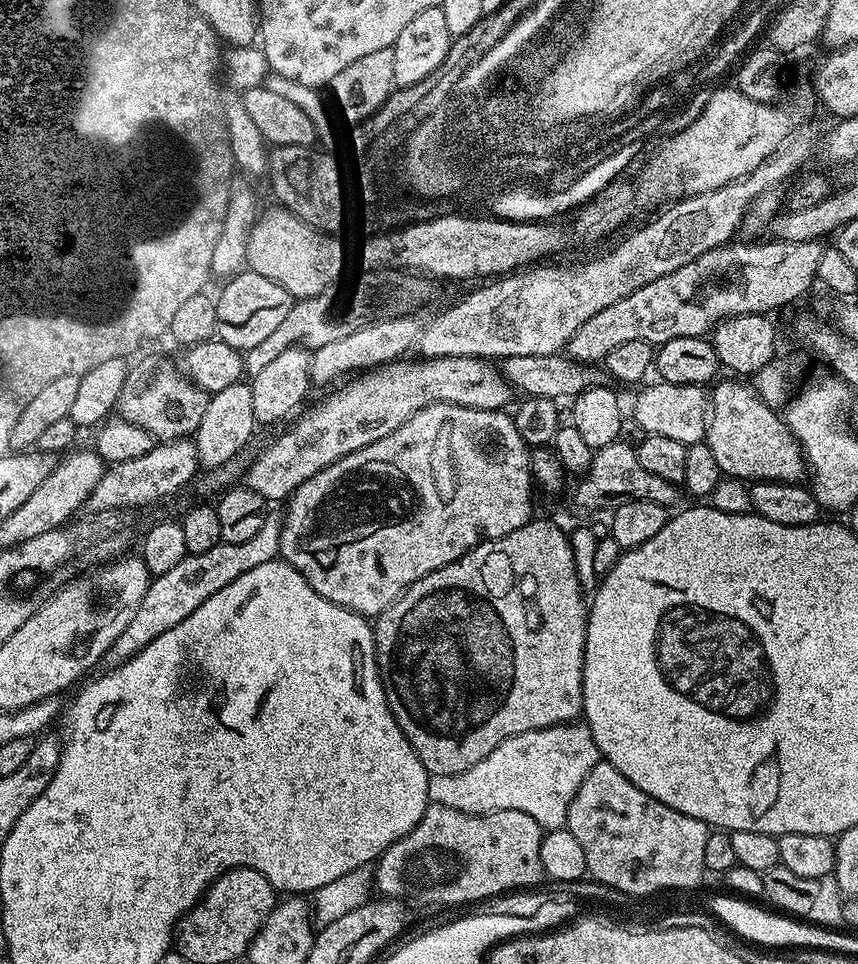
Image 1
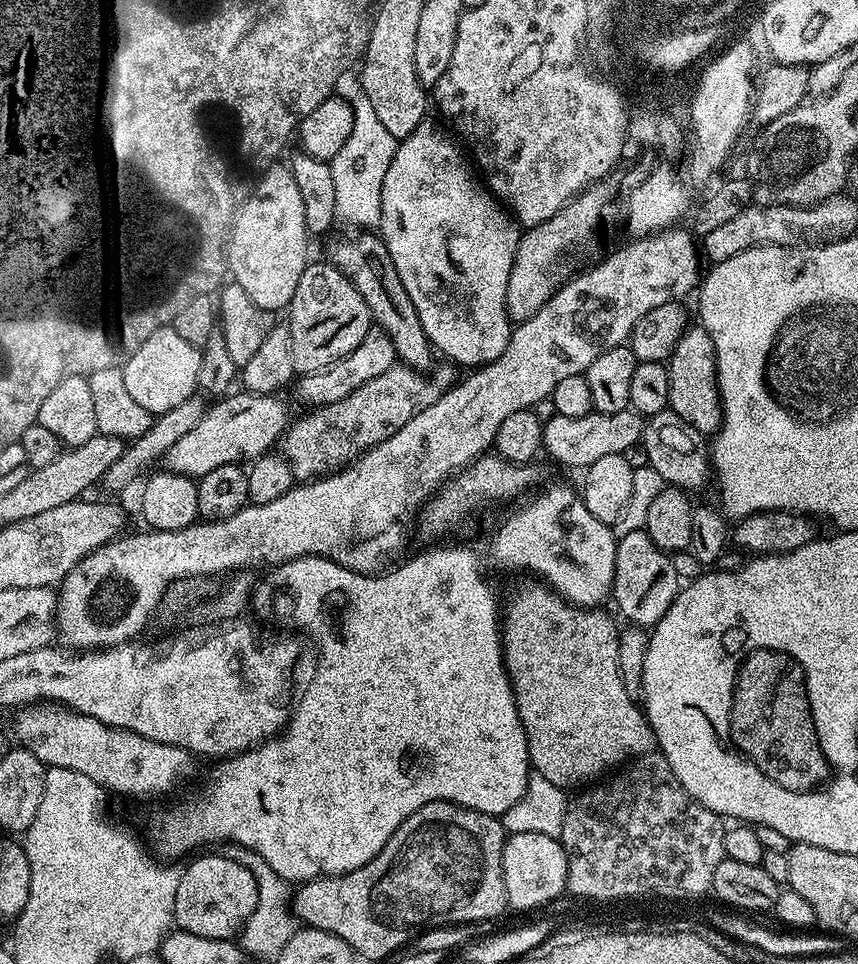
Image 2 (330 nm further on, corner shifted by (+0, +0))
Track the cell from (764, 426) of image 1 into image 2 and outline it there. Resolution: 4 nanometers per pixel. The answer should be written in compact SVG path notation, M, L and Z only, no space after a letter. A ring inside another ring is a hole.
M703 326L689 327L682 334L666 367L670 378L668 408L678 414L678 418L690 422L690 426L694 426L694 430L698 430L705 438L711 437L724 421L724 411L720 405L720 391L716 381L716 351L710 334Z

